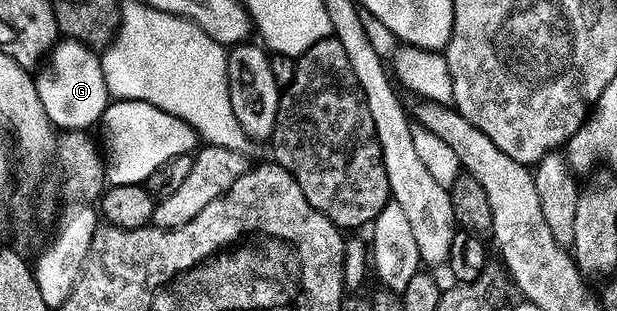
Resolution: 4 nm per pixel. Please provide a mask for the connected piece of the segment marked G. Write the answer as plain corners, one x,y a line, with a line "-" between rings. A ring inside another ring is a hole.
61,39
50,53
52,60
52,72
44,72
35,77
38,98
42,98
42,106
50,118
53,126
60,130
88,130
99,125
100,116
110,103
110,93
106,86
104,71
100,65
101,57
97,55
88,45
77,40

